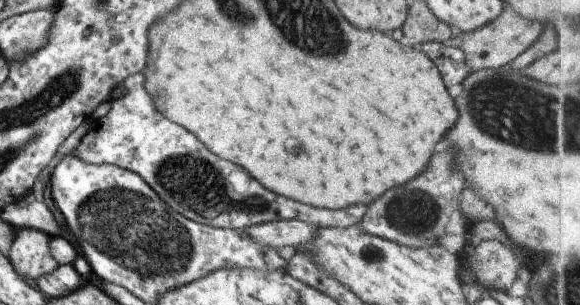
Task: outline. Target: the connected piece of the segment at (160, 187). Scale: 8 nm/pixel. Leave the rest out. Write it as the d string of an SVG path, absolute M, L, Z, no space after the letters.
M142 73L125 78L122 82L124 96L109 102L108 112L92 121L92 126L70 154L84 164L114 165L138 174L170 209L193 222L213 227L242 230L260 222L292 219L317 226L348 228L360 222L366 214L364 206L316 210L292 198L260 188L258 182L252 184L252 178L240 168L240 176L232 174L236 166L212 154L183 126L166 120L156 110L142 84Z

